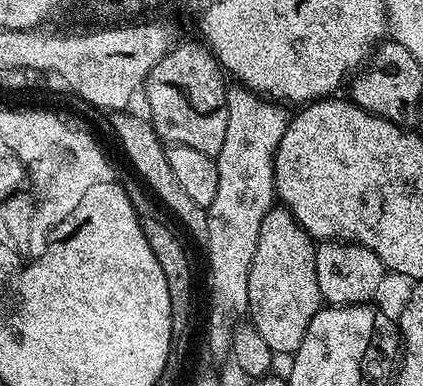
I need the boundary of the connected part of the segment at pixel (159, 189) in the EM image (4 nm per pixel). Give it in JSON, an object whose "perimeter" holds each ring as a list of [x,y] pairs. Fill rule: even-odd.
{"perimeter":[[[116,111],[110,115],[111,126],[132,166],[151,188],[152,192],[181,220],[188,232],[205,246],[209,238],[209,224],[207,209],[197,206],[193,198],[181,189],[177,178],[170,169],[164,141],[160,139],[150,121],[135,118],[128,111]]]}

